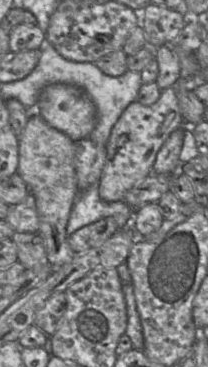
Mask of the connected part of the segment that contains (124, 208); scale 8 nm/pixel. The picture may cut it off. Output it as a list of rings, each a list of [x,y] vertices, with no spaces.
[[[95,183],[78,192],[70,212],[66,234],[69,236],[76,230],[109,216],[117,220],[119,229],[128,227],[126,224],[131,220],[131,212],[134,211],[124,201],[106,202],[101,199],[98,183]]]

